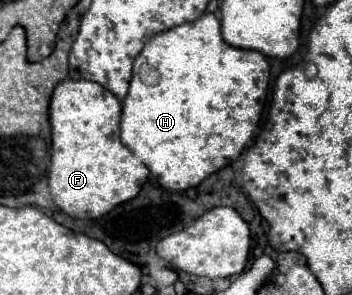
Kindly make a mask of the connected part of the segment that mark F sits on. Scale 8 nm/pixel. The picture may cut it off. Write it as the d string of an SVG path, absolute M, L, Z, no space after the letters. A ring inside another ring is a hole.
M67 78L55 86L49 100L49 124L53 138L49 188L53 194L53 202L65 214L75 218L99 218L121 202L135 198L141 190L141 184L148 181L149 170L119 140L119 120L121 120L121 102L97 82Z

